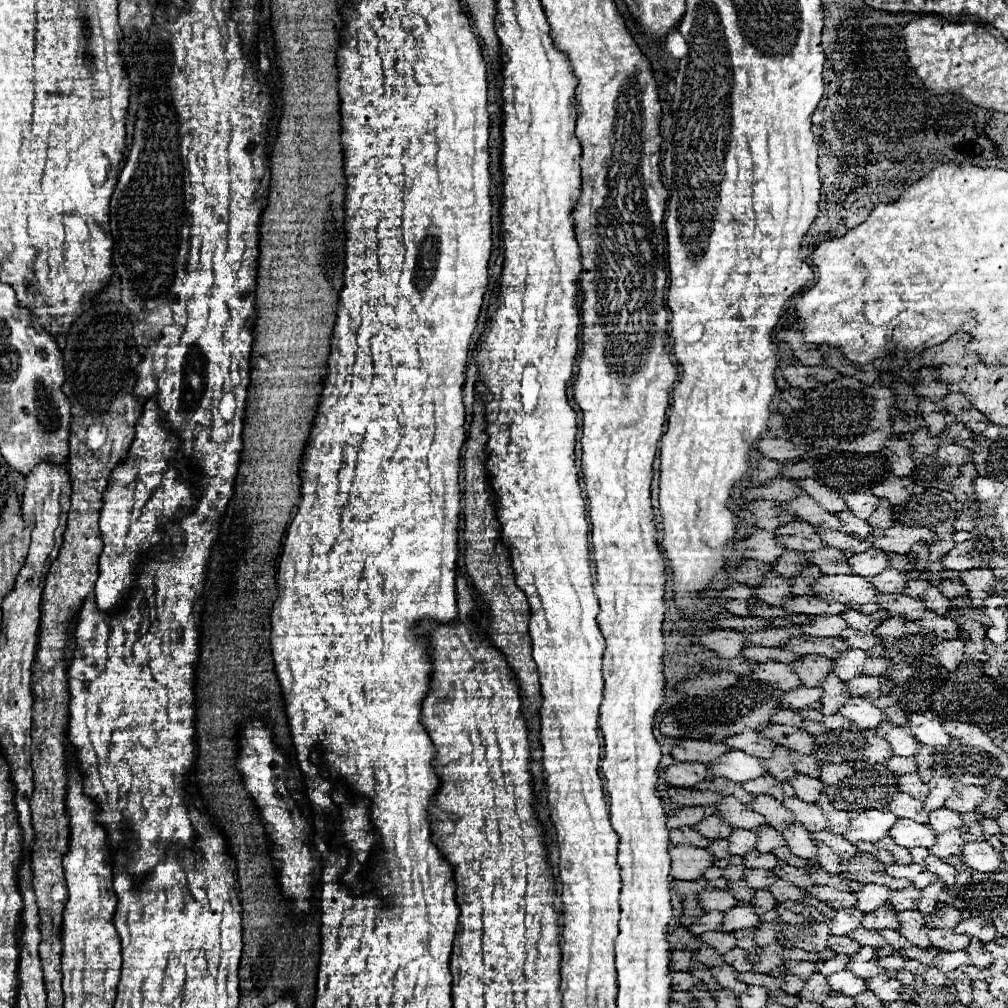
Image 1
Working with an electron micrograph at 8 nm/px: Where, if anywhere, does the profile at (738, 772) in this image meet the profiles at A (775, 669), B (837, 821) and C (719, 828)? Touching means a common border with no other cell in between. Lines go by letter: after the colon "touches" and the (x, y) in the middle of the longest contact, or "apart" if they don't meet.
A: apart
B: apart
C: apart

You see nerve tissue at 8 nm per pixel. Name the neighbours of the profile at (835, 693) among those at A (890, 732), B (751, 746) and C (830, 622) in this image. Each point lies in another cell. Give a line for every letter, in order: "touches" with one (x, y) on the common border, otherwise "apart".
A: apart
B: apart
C: apart

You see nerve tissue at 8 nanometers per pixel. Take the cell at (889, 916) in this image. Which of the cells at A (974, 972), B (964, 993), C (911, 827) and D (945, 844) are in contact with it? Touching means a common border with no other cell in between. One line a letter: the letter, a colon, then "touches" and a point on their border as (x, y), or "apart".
A: apart
B: apart
C: apart
D: apart

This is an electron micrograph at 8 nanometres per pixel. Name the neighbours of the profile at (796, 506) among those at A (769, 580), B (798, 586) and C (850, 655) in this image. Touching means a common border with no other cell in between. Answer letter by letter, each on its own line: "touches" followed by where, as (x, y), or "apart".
A: apart
B: apart
C: apart

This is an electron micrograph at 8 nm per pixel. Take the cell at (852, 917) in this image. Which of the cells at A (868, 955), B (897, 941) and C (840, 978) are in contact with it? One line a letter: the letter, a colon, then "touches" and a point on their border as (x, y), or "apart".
A: apart
B: apart
C: apart

